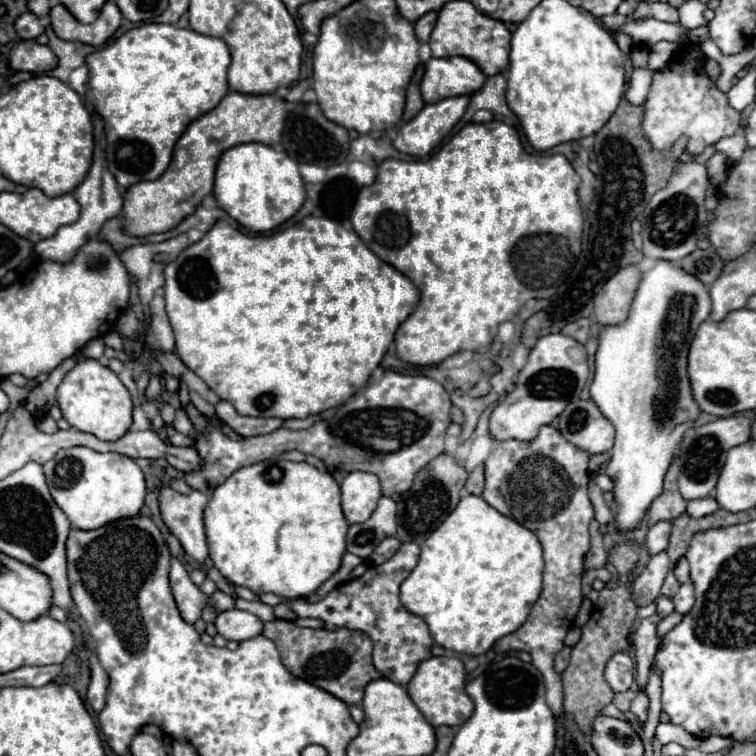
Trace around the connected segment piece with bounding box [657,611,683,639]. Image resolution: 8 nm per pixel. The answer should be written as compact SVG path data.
M673 611L671 615L667 615L667 617L659 623L659 627L657 627L657 635L659 635L659 639L661 639L669 629L673 629L681 619L683 619L683 615L679 615L677 611Z

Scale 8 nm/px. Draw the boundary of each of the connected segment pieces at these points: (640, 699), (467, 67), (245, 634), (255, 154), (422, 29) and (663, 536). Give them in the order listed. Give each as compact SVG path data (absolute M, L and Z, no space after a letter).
M637 693L637 697L635 697L633 703L631 703L631 713L637 715L637 719L639 719L641 723L647 721L647 707L649 707L647 695L645 695L645 693Z
M431 57L425 63L421 95L425 103L437 103L447 97L471 95L485 83L481 69L465 57Z
M231 609L217 615L215 627L217 627L217 633L221 633L225 639L245 641L261 635L263 621L253 613Z
M245 143L227 149L219 157L213 195L217 205L239 225L265 233L299 211L305 201L305 183L299 175L297 163L285 151L275 151L263 143Z
M429 11L427 15L423 15L421 19L415 21L415 35L417 35L417 39L421 43L425 43L429 39L435 23L437 23L437 13L435 11Z
M659 521L659 523L651 525L649 535L647 535L647 549L649 549L649 555L655 555L655 553L661 553L661 551L667 549L671 527L673 527L671 521Z

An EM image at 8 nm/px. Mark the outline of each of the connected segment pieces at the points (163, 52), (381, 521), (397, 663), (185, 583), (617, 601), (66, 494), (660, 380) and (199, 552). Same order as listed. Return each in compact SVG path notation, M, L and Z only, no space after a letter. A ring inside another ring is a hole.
M165 23L129 29L111 45L87 55L87 103L105 123L107 165L117 183L127 189L139 181L159 179L167 169L173 145L187 125L217 107L229 91L227 69L231 55L221 39ZM109 127L109 131L107 131ZM119 141L127 141L121 149ZM115 153L129 157L127 167L115 167Z
M381 497L377 509L371 513L371 517L365 523L349 525L347 533L347 551L369 559L373 549L385 539L395 535L397 531L397 505L391 497Z
M401 543L397 553L387 559L381 565L369 565L369 569L347 583L337 585L331 589L323 599L319 601L307 601L305 597L299 599L283 599L279 595L263 593L259 595L259 601L277 607L281 603L287 603L297 617L313 617L323 621L323 629L351 629L361 631L373 639L373 663L375 669L389 681L405 687L411 677L417 671L417 665L431 657L433 639L429 635L429 629L423 619L409 613L403 603L399 601L399 585L407 579L407 575L413 571L413 567L419 561L419 545L417 543Z
M171 557L169 579L171 579L173 597L177 601L181 617L189 623L195 623L201 617L201 609L205 607L209 597L201 593L201 589L189 579L185 563L179 557Z
M635 545L617 547L617 549L613 549L609 553L609 563L619 571L621 583L615 589L599 591L599 601L595 605L595 611L593 611L591 619L581 627L581 639L573 647L571 663L561 673L561 681L563 681L563 709L575 719L575 723L579 725L579 729L585 735L591 733L593 719L601 713L601 709L607 703L613 701L613 695L615 695L611 691L609 683L603 677L605 663L611 659L613 653L629 651L629 647L631 647L627 637L629 637L629 633L633 629L633 623L635 623L637 605L631 599L631 591L629 591L627 583L629 583L629 571L635 567L637 557L639 557L639 551L637 551Z
M89 447L59 451L43 465L49 491L77 529L99 529L109 521L133 517L145 503L145 479L139 465L119 453L99 453Z
M657 261L653 269L642 275L639 289L631 303L627 321L619 325L601 327L599 347L595 353L595 377L591 383L591 399L603 413L603 417L615 427L615 445L611 449L611 459L607 461L605 475L615 483L615 527L619 531L633 531L639 527L647 515L653 499L663 493L663 477L675 457L677 443L671 441L671 433L681 423L693 423L701 409L691 395L691 385L687 377L687 353L689 343L695 337L699 325L711 313L711 299L707 287L693 275L685 273L681 267L669 265L671 261Z
M171 487L159 489L159 511L171 533L177 535L187 555L197 563L207 559L207 543L203 529L203 511L207 505L207 495L201 491L191 491L183 495Z

